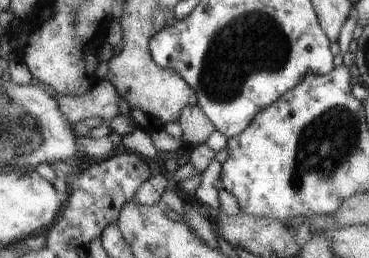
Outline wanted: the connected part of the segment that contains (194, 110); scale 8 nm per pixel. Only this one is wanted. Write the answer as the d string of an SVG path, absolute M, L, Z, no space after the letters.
M197 103L182 107L177 122L181 127L180 138L186 143L204 144L210 133L215 130Z

